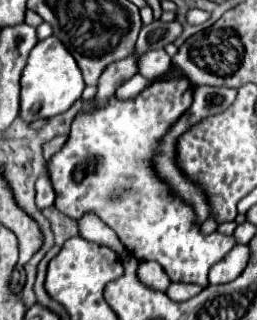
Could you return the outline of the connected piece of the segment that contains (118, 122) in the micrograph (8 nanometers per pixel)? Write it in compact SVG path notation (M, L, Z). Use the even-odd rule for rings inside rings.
M187 78L157 80L137 98L121 102L111 98L109 104L97 108L91 114L75 116L71 124L71 134L63 148L51 156L45 170L55 190L55 208L71 218L81 218L85 212L95 212L103 218L123 240L125 248L131 250L139 260L155 260L163 266L173 282L197 282L207 286L209 268L219 262L233 246L233 236L223 234L201 234L199 226L193 224L193 212L187 204L179 202L166 183L161 181L151 168L151 152L157 148L157 140L167 132L167 128L189 108L193 96L193 86Z

